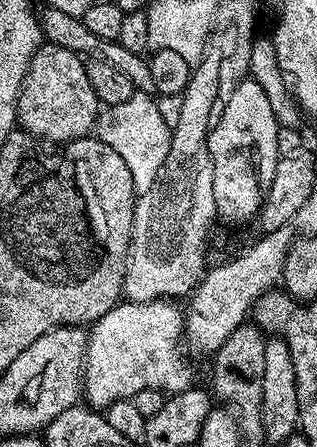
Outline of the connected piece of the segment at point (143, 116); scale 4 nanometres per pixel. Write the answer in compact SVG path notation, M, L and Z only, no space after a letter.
M135 91L125 103L102 110L95 124L95 135L119 153L131 169L133 190L137 195L147 193L147 189L155 185L155 177L170 152L172 128L161 117L157 102L150 94Z

